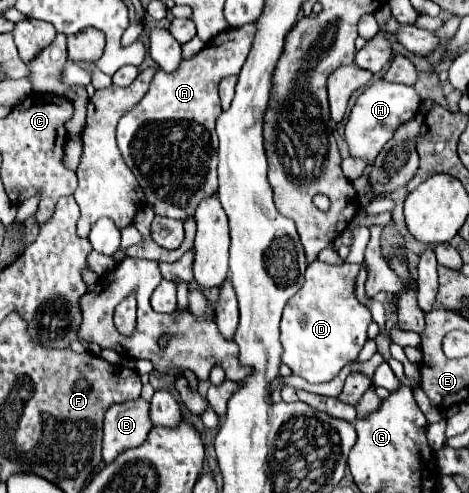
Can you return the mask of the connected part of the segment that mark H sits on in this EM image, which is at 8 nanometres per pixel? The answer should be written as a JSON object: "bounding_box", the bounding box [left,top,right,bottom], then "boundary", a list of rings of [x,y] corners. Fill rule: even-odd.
{"bounding_box":[344,79,422,165],"boundary":[[[384,79],[374,81],[356,99],[356,103],[348,115],[346,127],[344,127],[344,139],[348,143],[350,157],[364,159],[368,165],[374,165],[380,149],[392,139],[398,125],[412,119],[416,115],[416,111],[420,109],[420,105],[422,105],[422,99],[414,91],[414,87],[406,87],[400,83],[388,83]]]}

